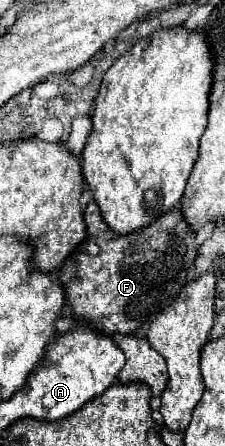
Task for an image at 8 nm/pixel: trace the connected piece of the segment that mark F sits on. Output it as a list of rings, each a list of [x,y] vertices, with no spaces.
[[[94,201],[86,205],[84,221],[88,227],[86,239],[78,245],[78,249],[70,255],[70,259],[66,259],[66,263],[58,271],[58,277],[66,291],[66,301],[78,319],[88,321],[100,333],[132,333],[144,321],[152,321],[160,311],[164,311],[184,287],[186,275],[194,267],[194,259],[198,255],[198,245],[194,243],[196,233],[190,229],[190,225],[186,225],[180,209],[168,211],[162,215],[160,221],[128,235],[116,235],[104,223],[100,209]]]

